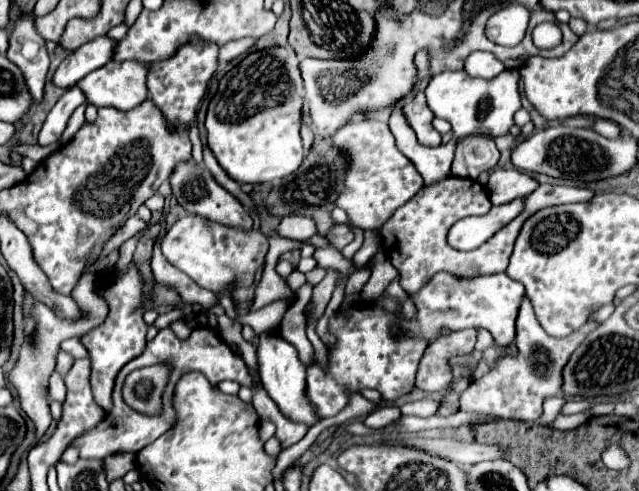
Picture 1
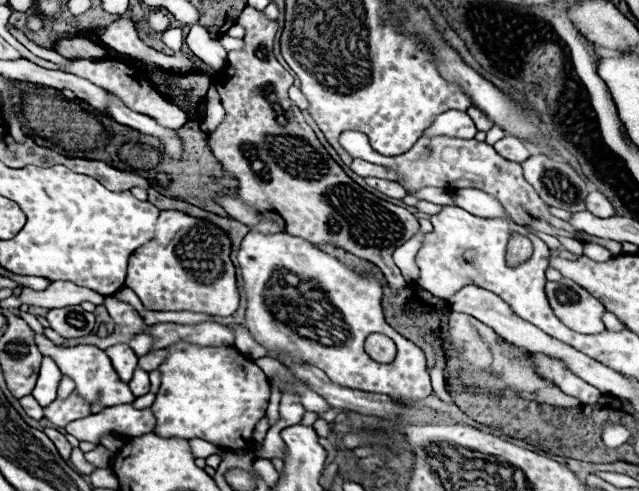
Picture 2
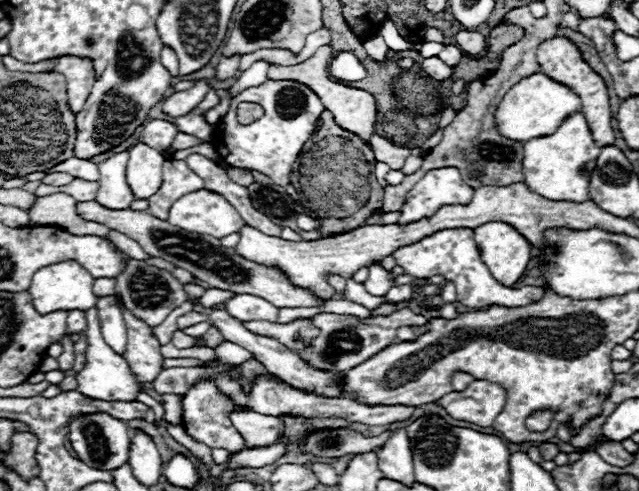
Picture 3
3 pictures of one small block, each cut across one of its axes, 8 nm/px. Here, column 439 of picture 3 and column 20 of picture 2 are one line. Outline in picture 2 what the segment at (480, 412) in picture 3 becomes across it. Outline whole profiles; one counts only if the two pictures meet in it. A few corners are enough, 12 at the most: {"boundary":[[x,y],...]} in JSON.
{"boundary":[[32,396],[20,398],[24,412],[34,420],[44,418],[42,408]]}

